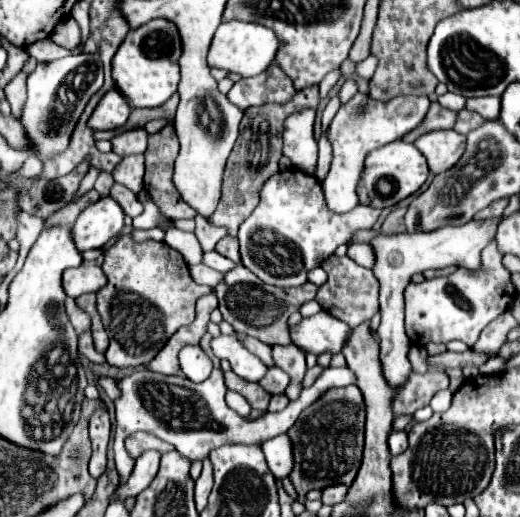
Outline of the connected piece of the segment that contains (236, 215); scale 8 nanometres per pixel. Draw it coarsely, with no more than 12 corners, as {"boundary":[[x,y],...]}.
{"boundary":[[318,88],[244,110],[212,226],[236,236],[280,170],[282,124]]}

